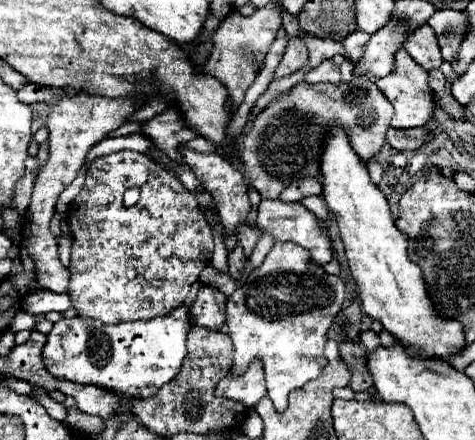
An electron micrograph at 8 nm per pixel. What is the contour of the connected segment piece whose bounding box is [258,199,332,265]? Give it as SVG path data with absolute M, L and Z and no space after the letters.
M264 199L258 207L258 229L272 233L274 241L294 241L308 249L318 265L324 265L332 259L332 245L324 235L318 217L308 211L302 203L284 203L280 199Z

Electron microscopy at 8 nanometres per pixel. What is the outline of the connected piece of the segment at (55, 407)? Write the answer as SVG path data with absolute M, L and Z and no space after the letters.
M38 399L38 401L46 407L46 411L48 411L48 415L52 419L56 419L56 421L64 421L66 419L66 407L62 403L56 403L56 401L50 401L50 399Z

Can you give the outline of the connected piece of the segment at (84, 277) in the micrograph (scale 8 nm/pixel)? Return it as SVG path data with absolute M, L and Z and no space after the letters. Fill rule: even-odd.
M118 151L112 153L108 157L98 157L92 161L88 173L86 173L86 181L82 191L76 195L76 199L68 205L66 211L66 219L70 223L72 229L72 259L70 259L70 287L68 287L68 297L72 301L72 307L78 311L78 317L86 317L86 319L96 319L102 323L116 323L116 321L134 321L134 319L154 319L160 315L168 315L170 311L174 311L176 307L180 307L184 303L184 299L190 293L190 285L200 277L202 269L206 265L210 265L212 259L212 251L214 251L214 239L212 239L212 229L210 225L204 221L204 217L200 217L200 209L196 205L196 197L192 197L192 193L188 189L184 189L184 185L180 185L180 181L176 181L174 173L168 173L166 169L160 169L160 165L156 165L148 155L144 153L136 153L136 151ZM128 187L138 187L140 189L140 201L132 207L124 207L122 203L122 195Z

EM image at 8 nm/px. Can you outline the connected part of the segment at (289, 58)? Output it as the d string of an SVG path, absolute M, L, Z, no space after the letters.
M294 37L294 39L288 41L286 53L284 53L284 57L282 57L282 61L280 61L274 77L278 79L278 77L292 75L294 71L302 69L306 63L308 63L308 49L306 49L306 45L304 45L302 39Z

